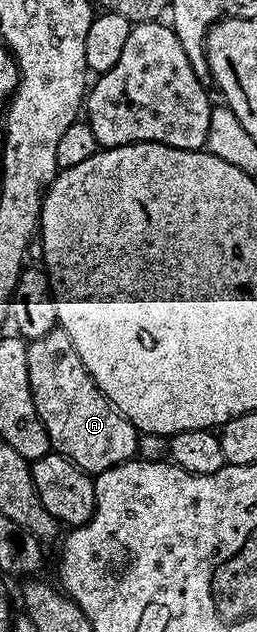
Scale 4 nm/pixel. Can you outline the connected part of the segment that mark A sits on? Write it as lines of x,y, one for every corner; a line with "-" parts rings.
61,329
49,331
40,339
29,340
28,381
32,389
32,401
36,405
36,413
40,413
40,421
50,438
50,446
59,455
75,463
80,470
96,476
101,471
112,469
138,455
139,431
111,403
104,393
94,384
84,361
76,353
76,345
72,345
72,337

